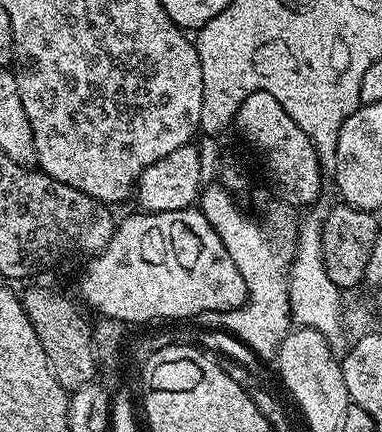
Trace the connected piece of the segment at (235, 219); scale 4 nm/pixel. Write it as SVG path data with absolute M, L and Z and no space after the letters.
M211 182L200 191L197 204L225 244L229 258L236 263L237 270L245 278L248 301L231 311L202 312L197 317L197 322L206 329L221 329L231 333L250 347L260 359L274 359L279 353L281 342L293 328L288 282L291 264L299 246L300 209L298 205L274 199L263 214L265 224L262 227L249 218L234 200L234 195L221 184Z

